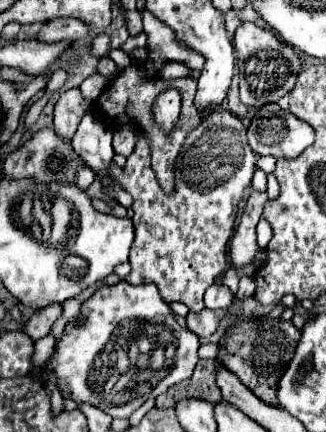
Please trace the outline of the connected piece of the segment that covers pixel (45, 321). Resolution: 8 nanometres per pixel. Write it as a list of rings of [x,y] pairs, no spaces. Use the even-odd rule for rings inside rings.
[[[55,303],[55,305],[49,305],[49,307],[41,309],[41,311],[35,311],[35,313],[29,317],[29,321],[23,323],[21,331],[27,333],[33,341],[37,341],[37,339],[49,335],[51,325],[53,325],[53,321],[55,321],[59,315],[61,315],[61,305],[57,305],[57,303]]]

